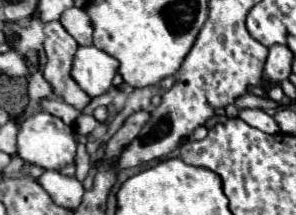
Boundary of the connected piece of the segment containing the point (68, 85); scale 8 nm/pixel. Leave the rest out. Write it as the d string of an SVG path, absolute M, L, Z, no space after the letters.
M57 20L45 24L47 66L43 74L55 86L55 90L59 90L59 96L67 104L75 108L85 108L91 98L77 86L77 82L69 74L77 48L79 44L63 30L63 26Z

